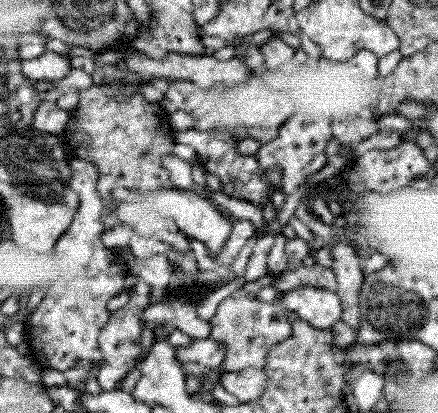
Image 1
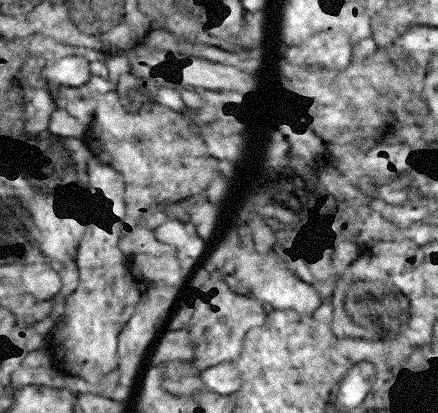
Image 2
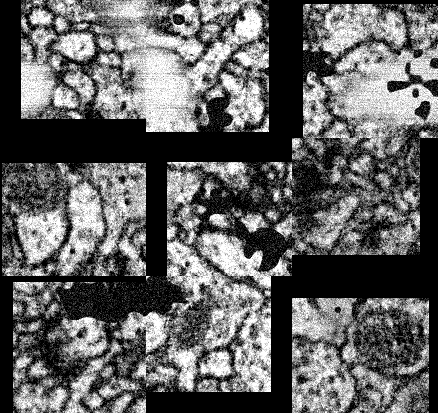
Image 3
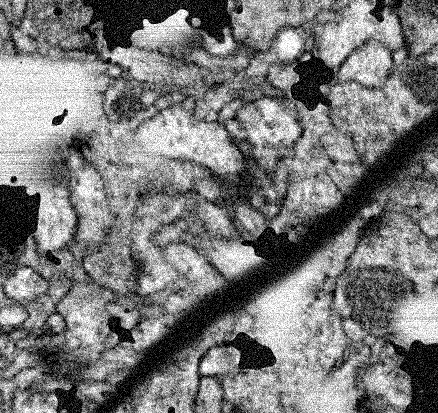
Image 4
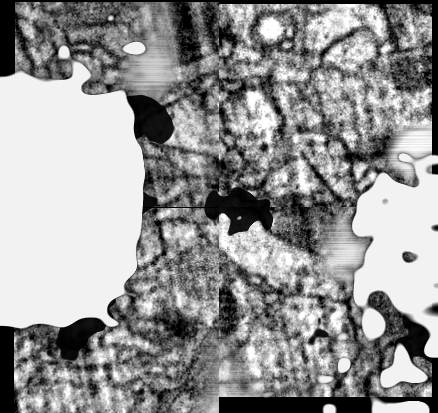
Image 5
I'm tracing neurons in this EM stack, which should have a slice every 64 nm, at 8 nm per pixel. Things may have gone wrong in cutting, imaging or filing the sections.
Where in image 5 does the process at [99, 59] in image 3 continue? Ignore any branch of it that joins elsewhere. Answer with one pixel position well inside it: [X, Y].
[111, 75]

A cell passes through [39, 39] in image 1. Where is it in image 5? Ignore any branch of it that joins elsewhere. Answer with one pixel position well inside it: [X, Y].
[27, 30]

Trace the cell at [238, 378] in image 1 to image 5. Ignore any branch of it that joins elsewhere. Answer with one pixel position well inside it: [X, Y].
[225, 370]

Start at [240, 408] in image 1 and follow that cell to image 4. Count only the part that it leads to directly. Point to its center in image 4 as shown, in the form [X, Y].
[211, 393]

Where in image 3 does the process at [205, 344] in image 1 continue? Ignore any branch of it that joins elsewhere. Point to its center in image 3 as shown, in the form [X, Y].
[149, 333]

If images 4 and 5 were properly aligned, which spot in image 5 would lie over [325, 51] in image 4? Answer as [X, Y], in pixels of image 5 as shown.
[306, 39]

